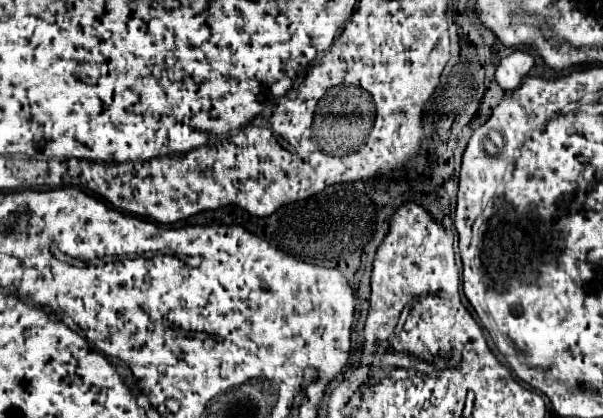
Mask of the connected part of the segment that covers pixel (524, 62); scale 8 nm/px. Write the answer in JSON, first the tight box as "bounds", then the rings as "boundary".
{"bounds":[496,49,534,91],"boundary":[[[514,49],[510,55],[502,57],[502,61],[496,67],[496,83],[504,91],[514,91],[522,79],[528,75],[528,71],[534,65],[534,57],[524,49]]]}

